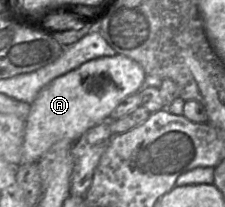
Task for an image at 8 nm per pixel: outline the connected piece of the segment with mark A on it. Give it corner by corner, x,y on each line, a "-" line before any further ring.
117,54
90,60
52,80
40,90
35,100
30,104
30,112
25,119
21,164
36,163
55,143
62,140
76,142
96,124
109,121
109,115
124,98
138,93
143,88
145,77
146,73
139,63

